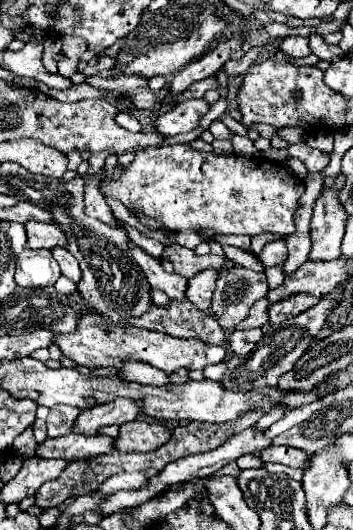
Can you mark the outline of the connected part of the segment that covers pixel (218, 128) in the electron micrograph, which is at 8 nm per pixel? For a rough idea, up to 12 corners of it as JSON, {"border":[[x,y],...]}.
{"border":[[220,120],[209,128],[215,139],[228,140],[229,128]]}

